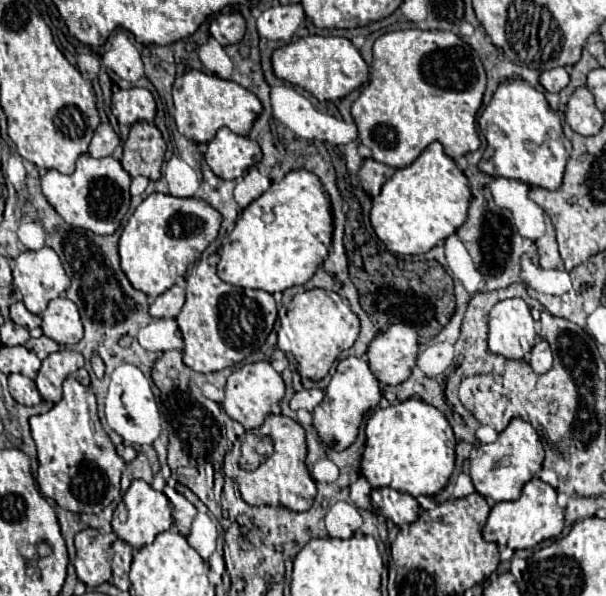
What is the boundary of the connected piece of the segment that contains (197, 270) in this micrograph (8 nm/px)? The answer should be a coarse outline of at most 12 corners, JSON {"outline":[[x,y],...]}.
{"outline":[[186,274],[184,364],[210,374],[260,350],[276,320],[264,290]]}

